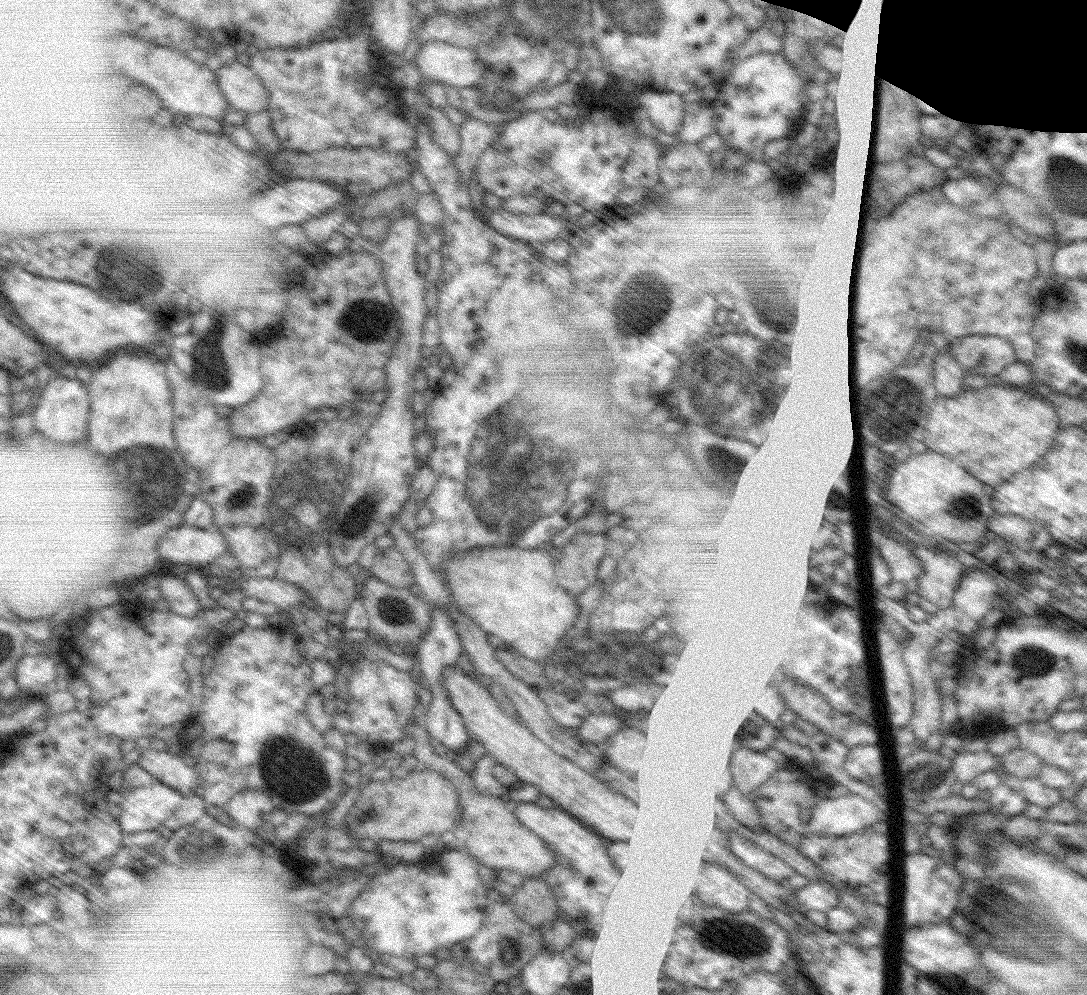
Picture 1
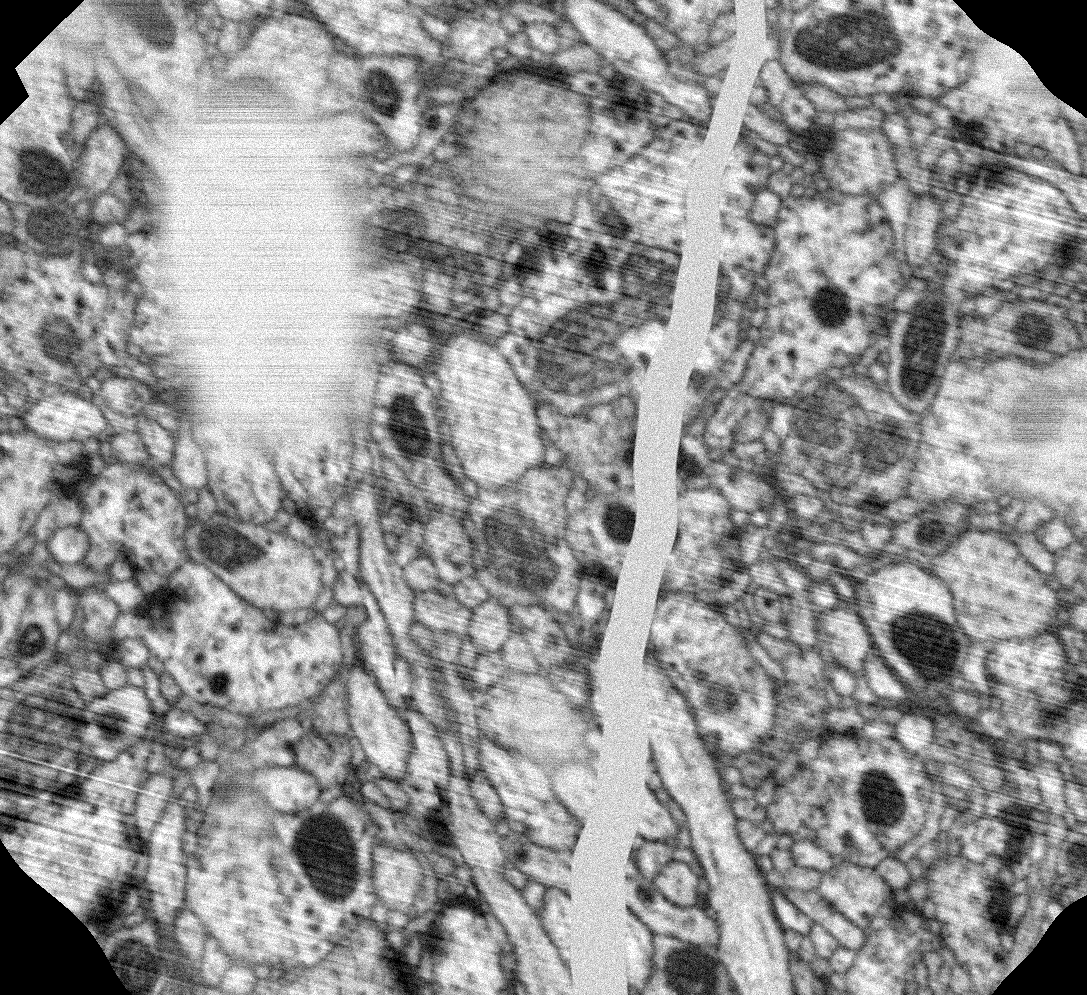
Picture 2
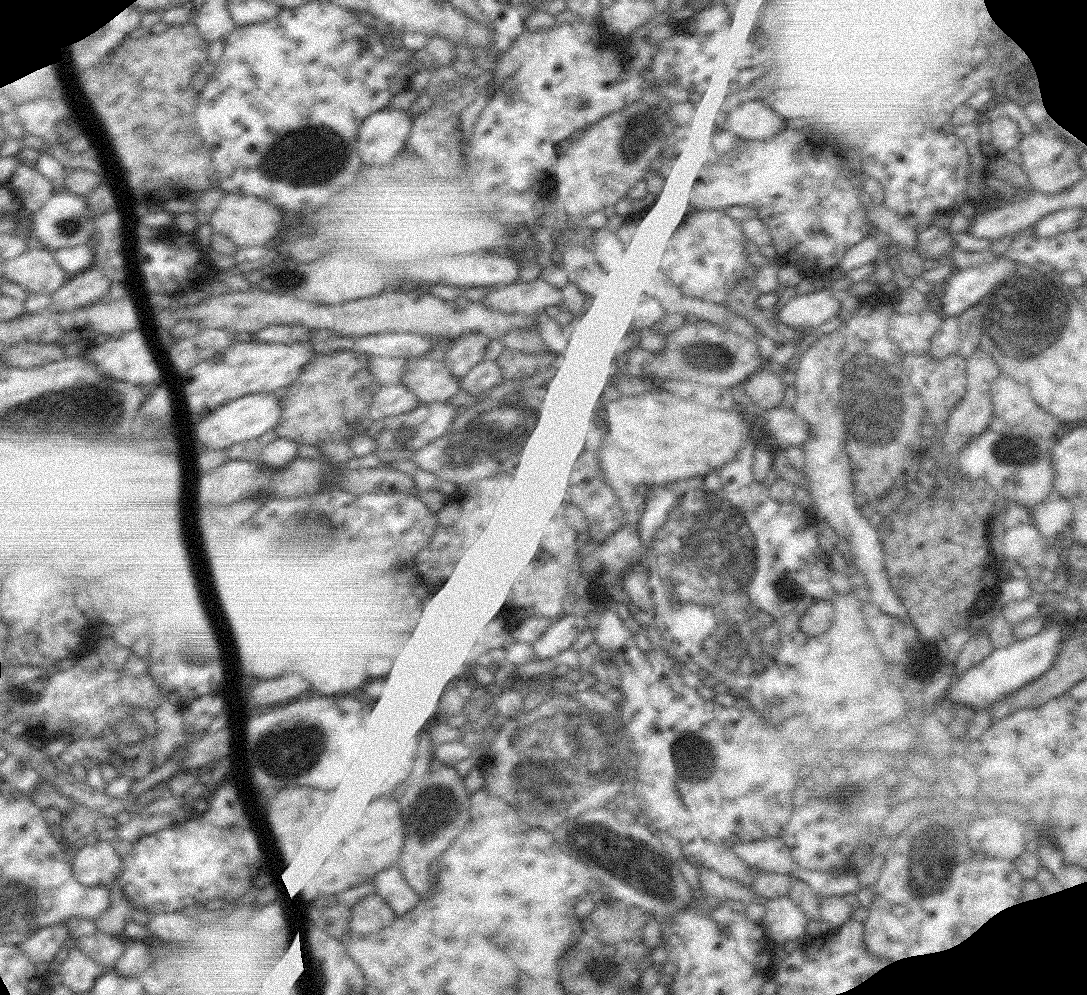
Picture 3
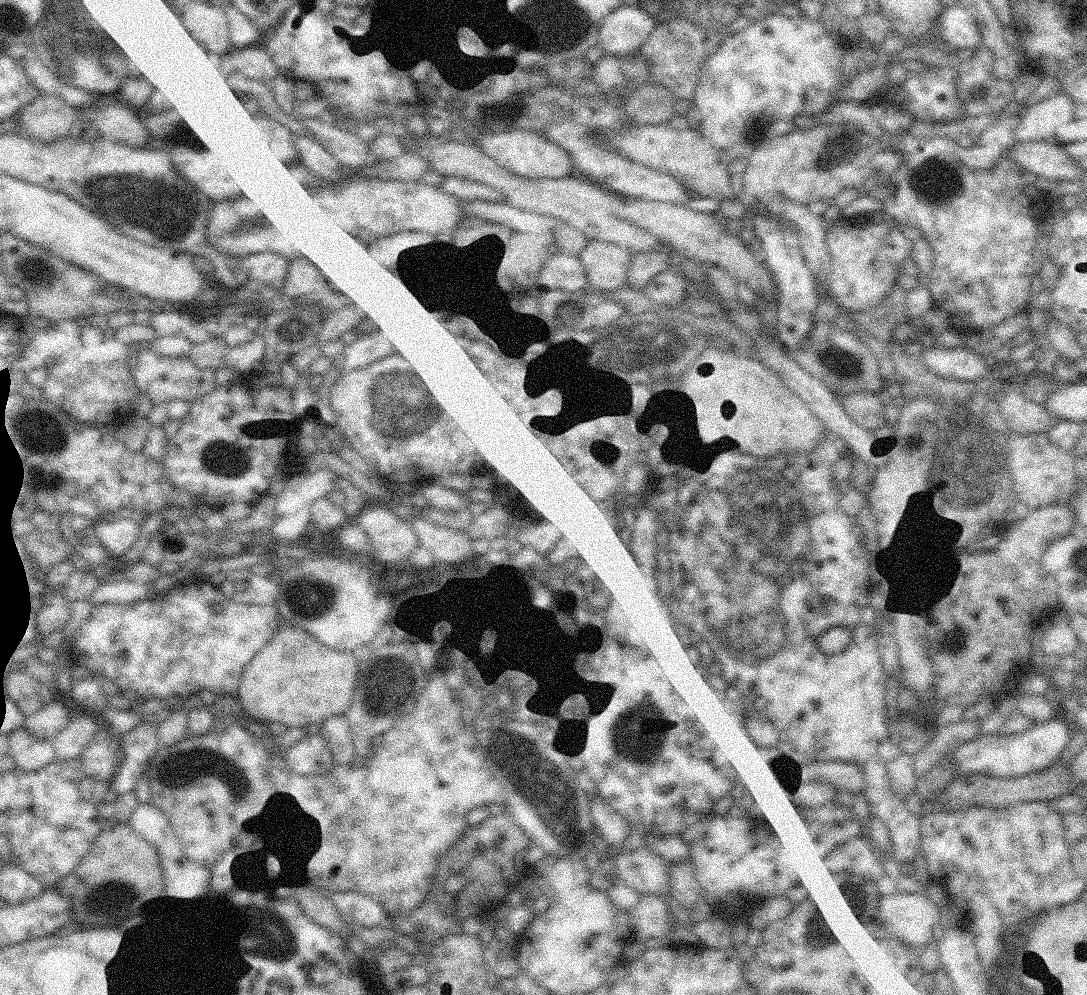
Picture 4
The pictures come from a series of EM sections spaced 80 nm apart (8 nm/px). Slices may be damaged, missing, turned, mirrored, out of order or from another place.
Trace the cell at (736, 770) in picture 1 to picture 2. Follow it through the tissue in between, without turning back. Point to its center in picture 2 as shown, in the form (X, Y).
(517, 652)

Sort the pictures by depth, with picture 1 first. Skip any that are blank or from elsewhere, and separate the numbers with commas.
1, 4, 3, 2

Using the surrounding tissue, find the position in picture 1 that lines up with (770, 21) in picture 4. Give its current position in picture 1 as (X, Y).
(407, 958)

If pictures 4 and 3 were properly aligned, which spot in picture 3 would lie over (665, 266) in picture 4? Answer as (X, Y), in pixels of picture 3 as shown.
(479, 357)

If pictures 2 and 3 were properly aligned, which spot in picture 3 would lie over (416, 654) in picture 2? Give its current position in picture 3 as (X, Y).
(438, 307)

